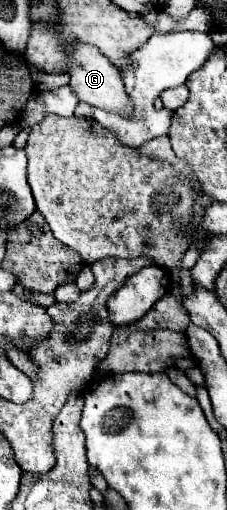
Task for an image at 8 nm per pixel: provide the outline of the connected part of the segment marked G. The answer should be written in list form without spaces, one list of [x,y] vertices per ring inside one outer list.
[[[77,44],[71,52],[71,86],[77,92],[81,102],[87,102],[95,108],[107,110],[107,112],[115,112],[121,114],[125,118],[131,116],[133,108],[131,108],[131,100],[127,100],[127,92],[123,88],[123,78],[119,76],[119,70],[91,44]]]

